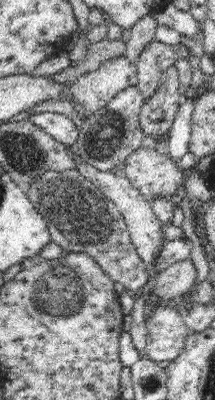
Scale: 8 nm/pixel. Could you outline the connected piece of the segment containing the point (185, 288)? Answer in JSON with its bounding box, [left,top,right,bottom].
[154,259,195,301]

